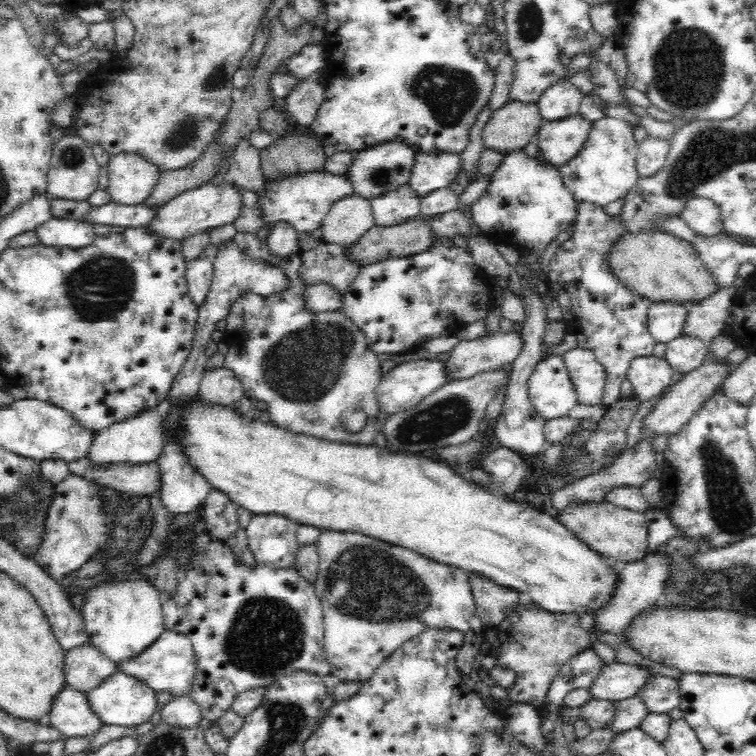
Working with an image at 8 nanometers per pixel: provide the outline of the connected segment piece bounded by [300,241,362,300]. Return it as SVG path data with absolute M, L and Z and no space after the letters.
M321 242L318 246L308 251L303 251L301 254L301 268L300 275L304 279L306 286L312 286L315 284L326 283L332 285L338 293L340 293L340 299L343 300L343 296L346 294L347 287L356 278L358 272L362 266L354 261L350 261L346 255L344 255L344 248L340 245L328 244Z

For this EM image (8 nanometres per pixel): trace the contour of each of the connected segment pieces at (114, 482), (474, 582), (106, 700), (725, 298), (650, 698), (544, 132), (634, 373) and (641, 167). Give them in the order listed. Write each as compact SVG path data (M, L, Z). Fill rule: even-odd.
M157 462L146 465L94 467L83 476L86 481L96 481L125 496L149 497L162 488L162 475Z
M478 573L469 574L469 586L478 616L484 625L494 628L506 620L518 606L519 592L500 586Z
M122 671L110 673L100 685L85 694L94 714L101 718L101 723L118 724L118 726L138 726L146 722L156 710L156 692L146 683Z
M734 285L724 286L699 303L684 304L688 314L682 334L702 340L709 348L712 340L724 331L724 318L736 293Z
M650 674L636 693L635 697L646 706L648 713L667 714L680 703L678 681L670 676Z
M579 112L559 121L543 122L537 136L539 137L538 145L545 161L555 167L566 164L579 153L579 150L582 150L592 126L593 122L582 118Z
M656 355L636 357L630 363L627 378L633 386L634 395L641 402L664 394L673 377L672 367L664 358Z
M648 135L637 143L637 169L639 176L649 177L664 166L669 151L668 138L656 138Z

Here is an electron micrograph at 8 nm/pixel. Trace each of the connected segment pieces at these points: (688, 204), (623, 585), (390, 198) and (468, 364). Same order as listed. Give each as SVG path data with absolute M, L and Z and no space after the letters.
M694 197L685 202L681 218L690 231L706 238L726 234L722 212L709 198Z
M652 554L645 556L640 561L619 565L617 572L617 584L613 590L613 596L608 604L594 613L594 626L588 630L588 633L598 638L601 634L620 635L624 626L642 610L651 608L660 598L663 592L664 582L670 576L670 556L662 554Z
M406 184L369 200L375 226L390 227L421 216L420 198Z
M519 328L508 333L498 331L475 340L459 340L445 361L448 380L462 380L509 365L521 353L523 344Z

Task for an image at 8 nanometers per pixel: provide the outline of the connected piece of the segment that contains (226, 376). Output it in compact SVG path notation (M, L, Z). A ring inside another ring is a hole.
M222 366L204 371L197 396L209 404L228 406L240 400L242 394L245 394L244 387L238 377Z

